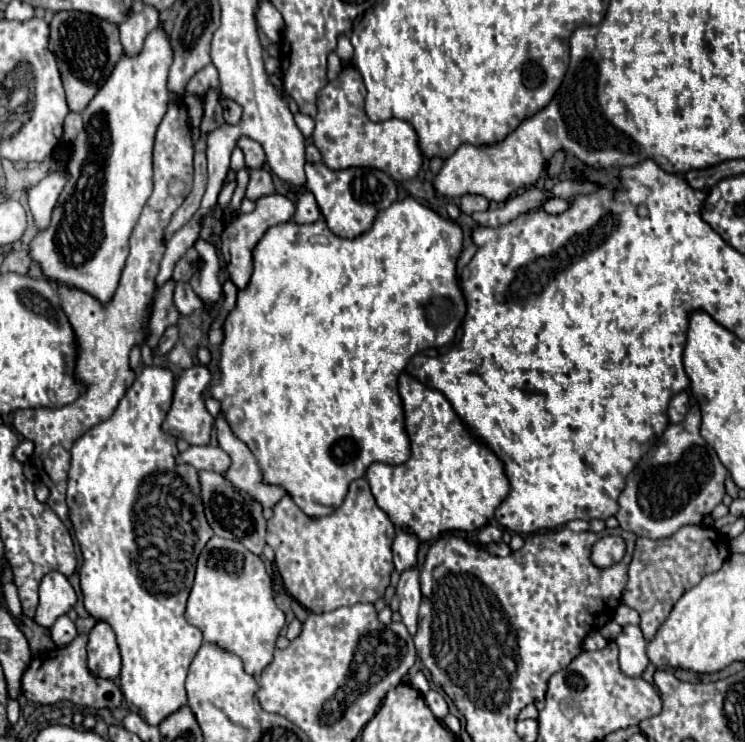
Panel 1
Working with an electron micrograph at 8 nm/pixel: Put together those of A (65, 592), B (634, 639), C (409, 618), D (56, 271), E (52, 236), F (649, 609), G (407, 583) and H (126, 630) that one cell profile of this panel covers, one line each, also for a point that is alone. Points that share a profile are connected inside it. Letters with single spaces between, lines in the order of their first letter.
A
B
C G
D E
F
H

